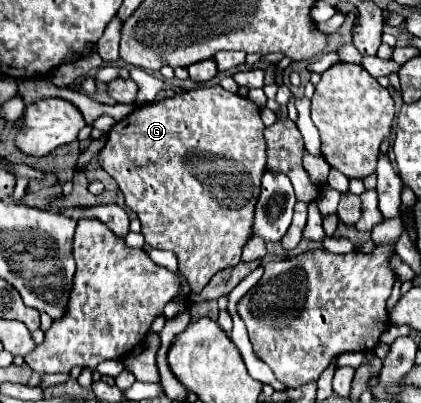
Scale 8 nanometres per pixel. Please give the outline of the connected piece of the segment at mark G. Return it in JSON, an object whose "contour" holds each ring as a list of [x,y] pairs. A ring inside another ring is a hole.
{"contour":[[[220,85],[214,87],[204,87],[204,89],[194,89],[194,91],[184,91],[178,93],[174,97],[166,97],[162,101],[156,103],[148,103],[148,105],[138,105],[128,117],[124,117],[122,121],[118,121],[106,139],[106,145],[100,149],[98,153],[98,161],[100,165],[110,173],[110,177],[118,183],[120,191],[126,197],[126,205],[138,215],[138,219],[142,221],[142,235],[146,239],[146,243],[154,249],[168,249],[174,251],[178,257],[178,267],[182,271],[182,275],[188,279],[188,285],[192,289],[192,293],[200,293],[204,289],[204,285],[212,279],[214,273],[218,273],[220,269],[226,267],[234,267],[240,263],[240,253],[242,253],[242,245],[252,237],[252,215],[254,215],[254,205],[258,201],[260,195],[260,179],[266,171],[266,141],[262,137],[264,131],[264,123],[260,119],[260,109],[246,97],[240,97],[236,93],[230,93],[226,89],[222,89]]]}

